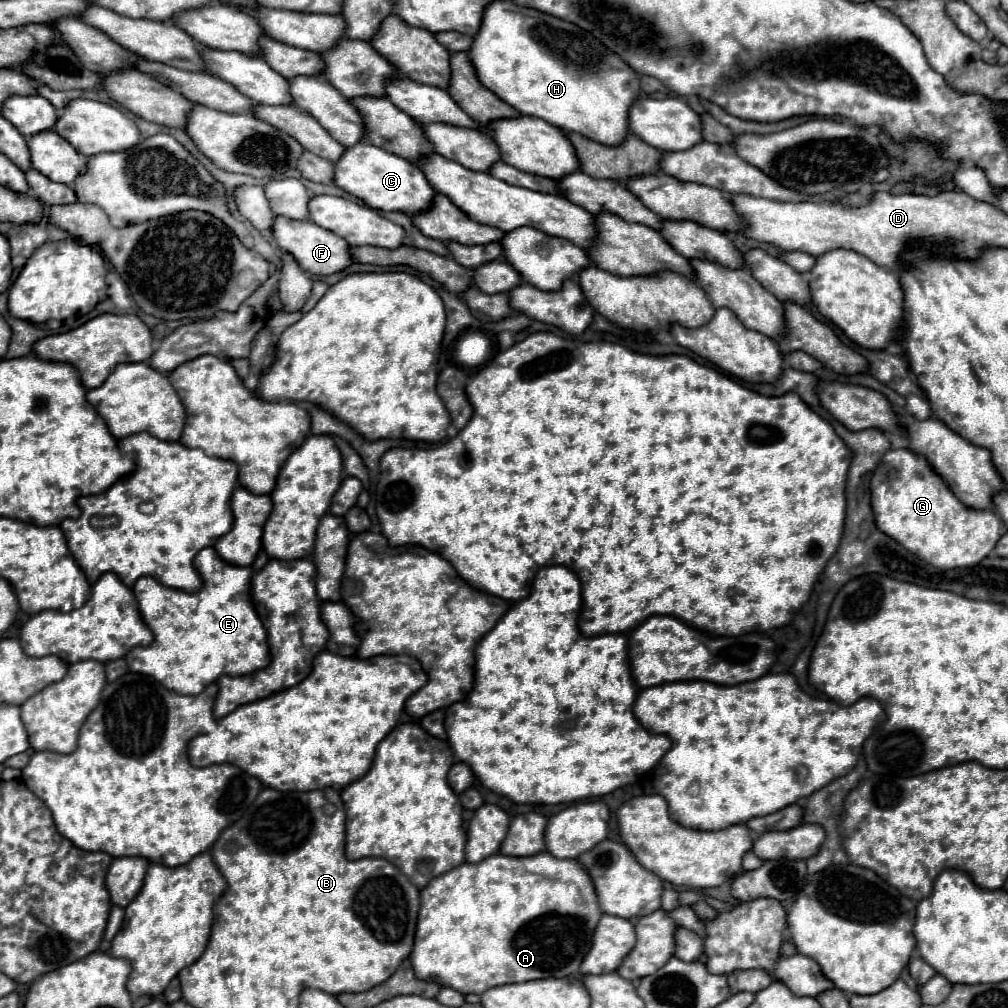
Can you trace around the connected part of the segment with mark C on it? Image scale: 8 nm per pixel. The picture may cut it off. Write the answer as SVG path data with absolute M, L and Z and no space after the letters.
M361 140L351 148L345 148L341 158L335 164L335 186L341 190L357 196L363 200L369 208L375 210L399 210L405 214L417 214L425 210L435 192L429 186L423 172L405 158L399 158L397 154L391 154L383 148L371 146L369 142Z

